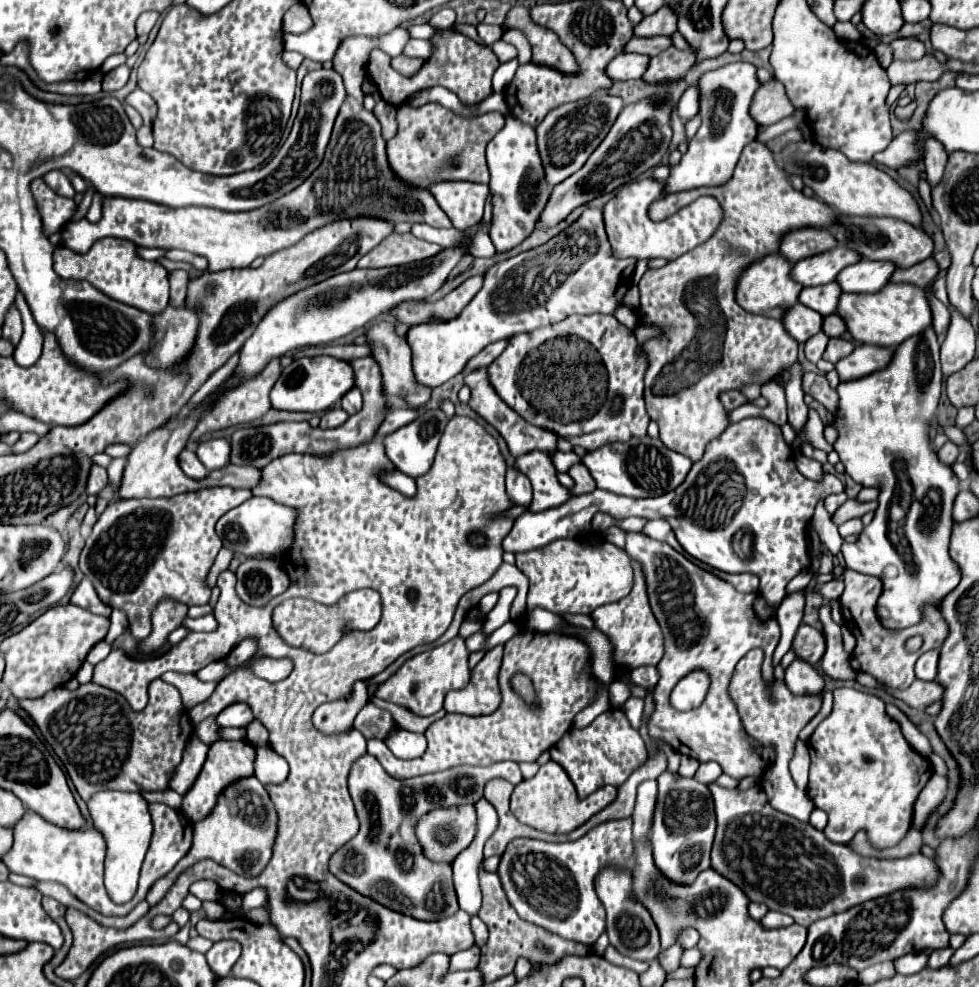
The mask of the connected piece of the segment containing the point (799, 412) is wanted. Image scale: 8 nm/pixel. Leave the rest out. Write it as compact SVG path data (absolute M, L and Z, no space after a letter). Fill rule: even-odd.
M793 365L791 381L785 385L785 395L787 395L787 409L789 409L789 425L793 427L796 434L799 434L807 423L807 405L803 403L803 389L801 389L801 365Z

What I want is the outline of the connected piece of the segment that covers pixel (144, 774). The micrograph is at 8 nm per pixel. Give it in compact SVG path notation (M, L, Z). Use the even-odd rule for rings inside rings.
M161 679L149 683L149 703L143 711L133 711L123 695L95 683L79 685L75 691L57 687L45 697L19 701L19 707L29 713L63 761L83 801L103 789L137 793L167 789L169 777L181 763L183 749L193 735L179 691Z

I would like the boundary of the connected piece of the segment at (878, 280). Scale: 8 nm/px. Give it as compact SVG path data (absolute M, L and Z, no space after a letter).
M861 259L855 265L849 265L843 269L835 281L843 285L841 289L845 293L857 291L857 293L875 293L879 291L891 277L895 265L889 261L869 261Z

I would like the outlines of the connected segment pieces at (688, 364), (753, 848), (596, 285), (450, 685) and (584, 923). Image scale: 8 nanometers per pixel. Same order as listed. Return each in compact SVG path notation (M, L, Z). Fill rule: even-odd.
M751 141L745 145L741 159L733 177L721 187L701 187L689 193L677 193L673 197L659 197L649 207L651 221L663 221L669 215L677 213L683 205L691 203L697 197L717 197L723 209L723 221L717 231L701 243L697 249L683 253L681 257L669 261L661 269L649 269L639 281L639 307L637 319L641 325L655 325L661 335L645 341L645 355L649 361L647 367L647 413L659 425L659 439L677 453L683 453L693 463L699 461L705 453L709 441L719 437L729 427L729 417L719 401L723 391L739 391L745 385L763 385L773 377L781 375L785 369L797 361L797 341L793 341L779 319L771 319L765 315L753 315L741 309L735 303L735 283L741 271L753 263L747 259L761 259L767 253L775 253L781 237L789 229L799 229L801 225L819 225L829 227L833 219L833 209L827 207L819 199L805 197L801 191L791 189L789 179L783 169L775 163L773 153L759 141Z
M709 783L709 791L717 815L711 867L741 887L751 901L765 903L771 911L787 913L803 927L861 901L883 897L883 893L909 885L931 885L937 879L937 867L921 853L903 859L873 859L829 841L811 823L777 813L769 805L765 791L757 785L741 791Z
M585 207L583 215L551 241L491 265L483 275L483 287L457 319L441 325L417 325L409 331L407 341L413 349L415 381L435 389L461 373L467 361L493 341L559 323L573 313L613 313L619 305L619 279L623 299L627 291L625 277L631 279L633 269L633 259L613 257L603 211L599 207Z
M453 637L441 647L435 647L431 651L423 651L411 659L407 659L385 683L381 683L373 695L385 701L393 701L405 709L409 709L415 715L433 715L443 707L443 697L451 689L463 689L469 683L469 665L467 665L469 651L465 647L463 637ZM417 683L417 693L413 691L413 685Z
M631 819L605 821L585 837L571 843L545 843L537 839L511 841L499 863L499 877L513 909L525 919L565 939L591 947L605 931L605 909L597 901L595 875L605 863L625 867L633 855Z

